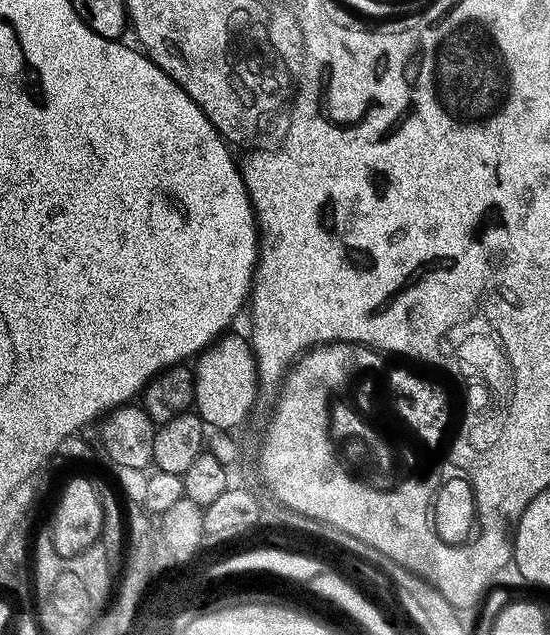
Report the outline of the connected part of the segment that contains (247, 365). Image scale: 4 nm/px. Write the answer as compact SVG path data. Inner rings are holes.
M228 332L214 342L214 349L219 349L219 358L211 358L207 366L215 374L196 373L194 409L208 427L216 431L234 431L251 414L255 406L259 388L259 373L255 367L255 351L250 341L236 332Z

